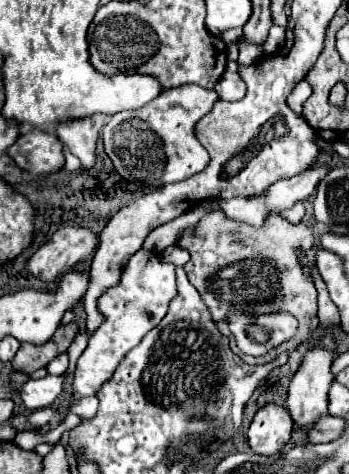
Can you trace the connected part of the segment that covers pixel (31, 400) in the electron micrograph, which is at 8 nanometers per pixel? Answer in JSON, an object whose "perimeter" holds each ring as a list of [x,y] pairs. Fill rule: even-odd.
{"perimeter":[[[45,375],[43,379],[29,379],[21,387],[19,395],[29,411],[43,409],[53,405],[57,395],[61,393],[61,383],[63,383],[63,377],[55,377],[55,375]]]}

